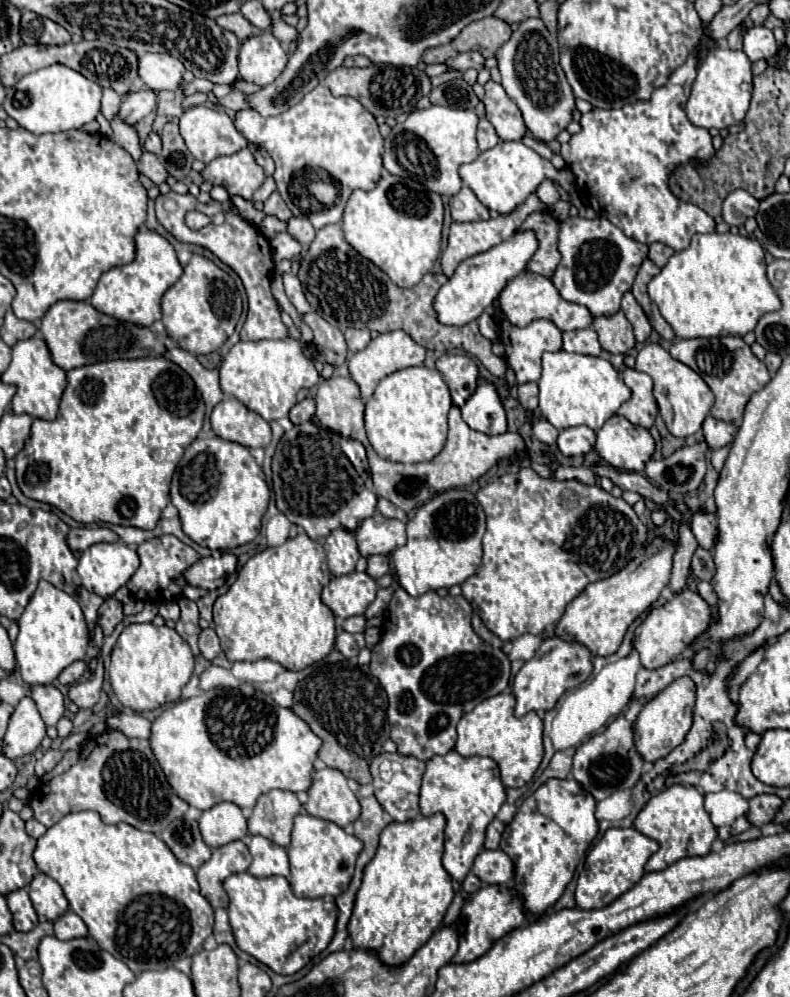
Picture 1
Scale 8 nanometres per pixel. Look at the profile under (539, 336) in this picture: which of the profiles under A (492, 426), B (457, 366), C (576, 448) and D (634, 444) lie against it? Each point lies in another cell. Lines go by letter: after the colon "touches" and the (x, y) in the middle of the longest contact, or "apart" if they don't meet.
A: apart
B: apart
C: apart
D: apart

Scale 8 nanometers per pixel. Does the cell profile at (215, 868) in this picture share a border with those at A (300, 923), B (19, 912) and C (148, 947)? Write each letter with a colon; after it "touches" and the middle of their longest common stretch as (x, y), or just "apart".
A: touches (224, 888)
B: apart
C: touches (201, 893)

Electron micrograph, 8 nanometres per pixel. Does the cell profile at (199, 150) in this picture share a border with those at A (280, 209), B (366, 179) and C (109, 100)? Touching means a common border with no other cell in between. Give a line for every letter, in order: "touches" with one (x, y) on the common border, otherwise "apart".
A: apart
B: touches (240, 131)
C: apart

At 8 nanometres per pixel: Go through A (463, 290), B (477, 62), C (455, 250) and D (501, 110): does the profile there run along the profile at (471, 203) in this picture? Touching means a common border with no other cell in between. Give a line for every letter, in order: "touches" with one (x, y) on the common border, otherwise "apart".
A: apart
B: apart
C: touches (472, 221)
D: apart

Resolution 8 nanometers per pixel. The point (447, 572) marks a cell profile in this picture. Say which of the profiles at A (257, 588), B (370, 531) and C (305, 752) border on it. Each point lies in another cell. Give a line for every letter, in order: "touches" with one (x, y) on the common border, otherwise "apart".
A: apart
B: touches (404, 542)
C: apart

